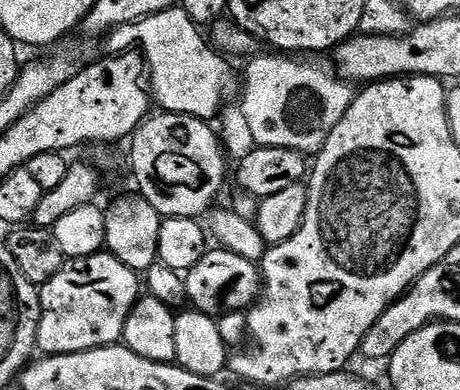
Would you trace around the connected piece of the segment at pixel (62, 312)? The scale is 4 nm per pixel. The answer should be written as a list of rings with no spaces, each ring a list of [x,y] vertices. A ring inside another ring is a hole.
[[[110,253],[68,260],[61,271],[40,288],[41,320],[37,326],[36,350],[48,357],[116,344],[142,291],[138,272]]]

